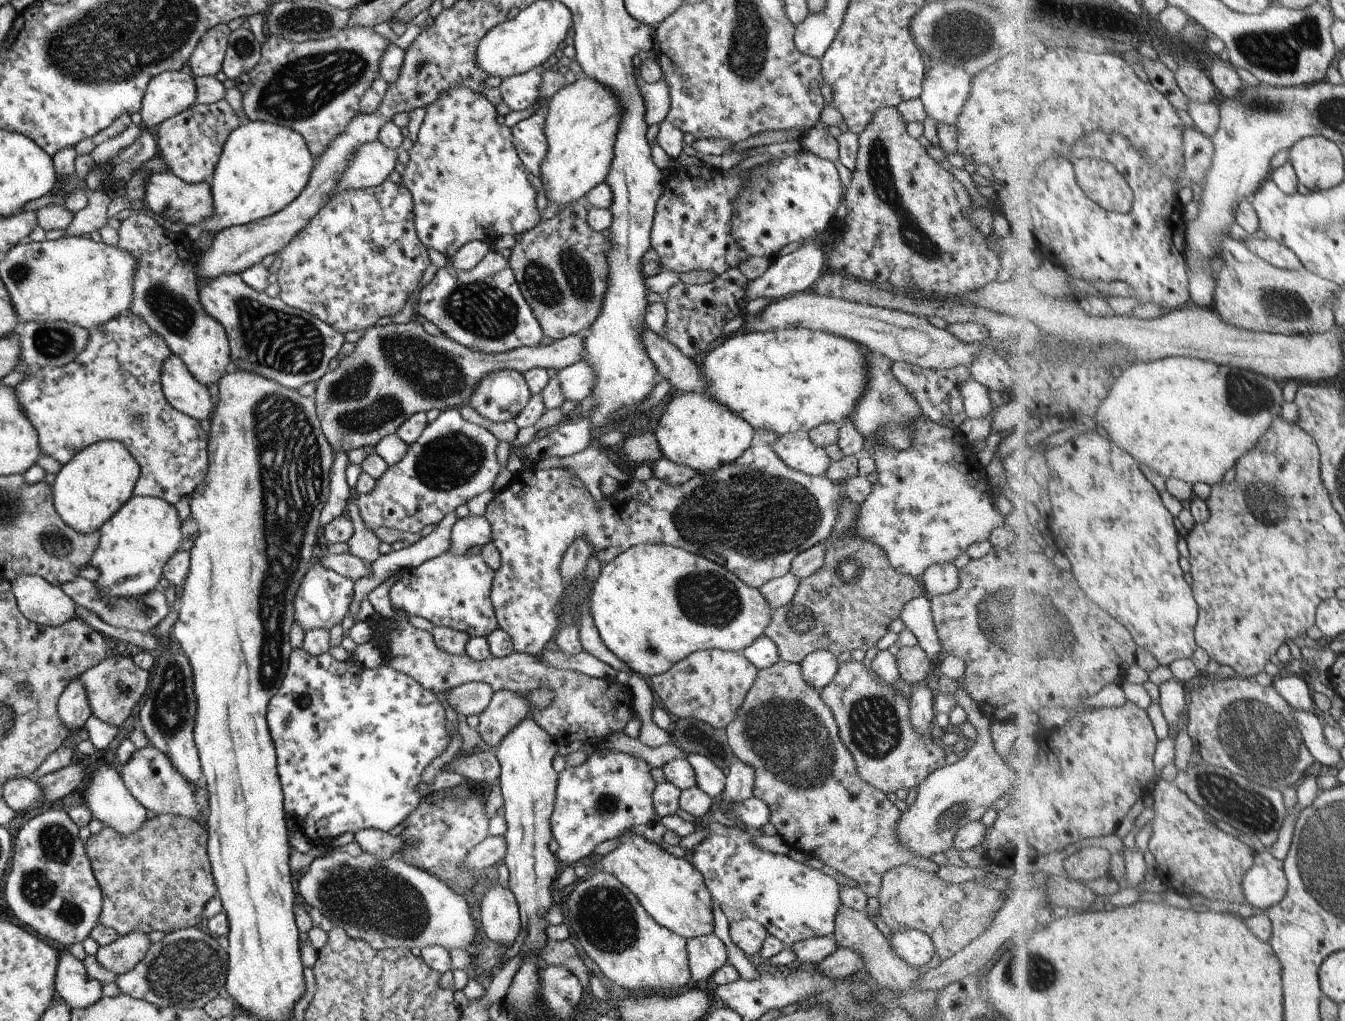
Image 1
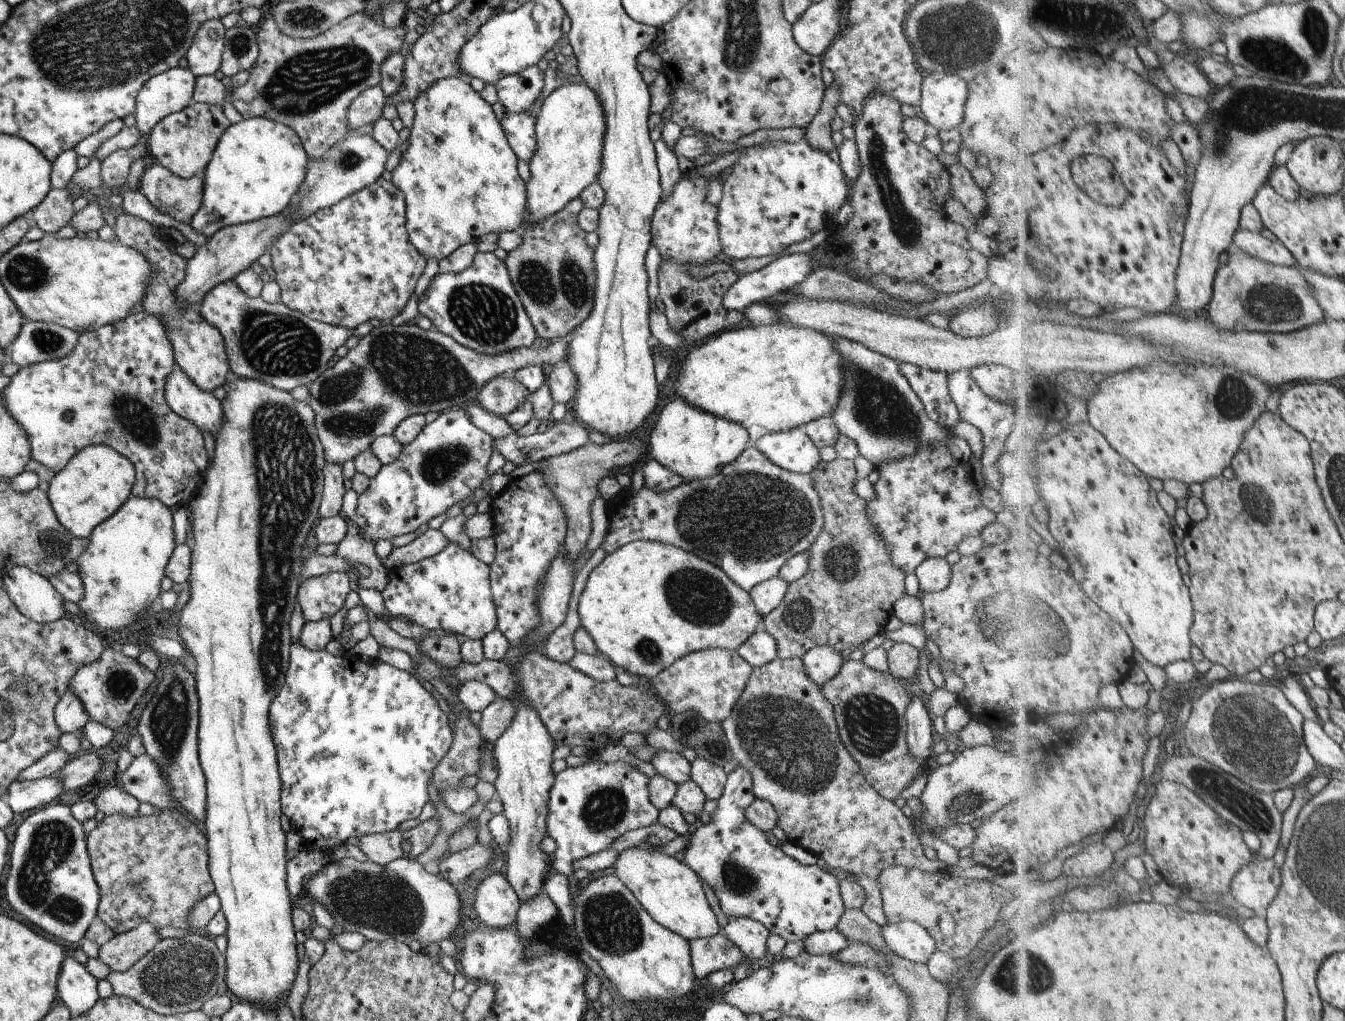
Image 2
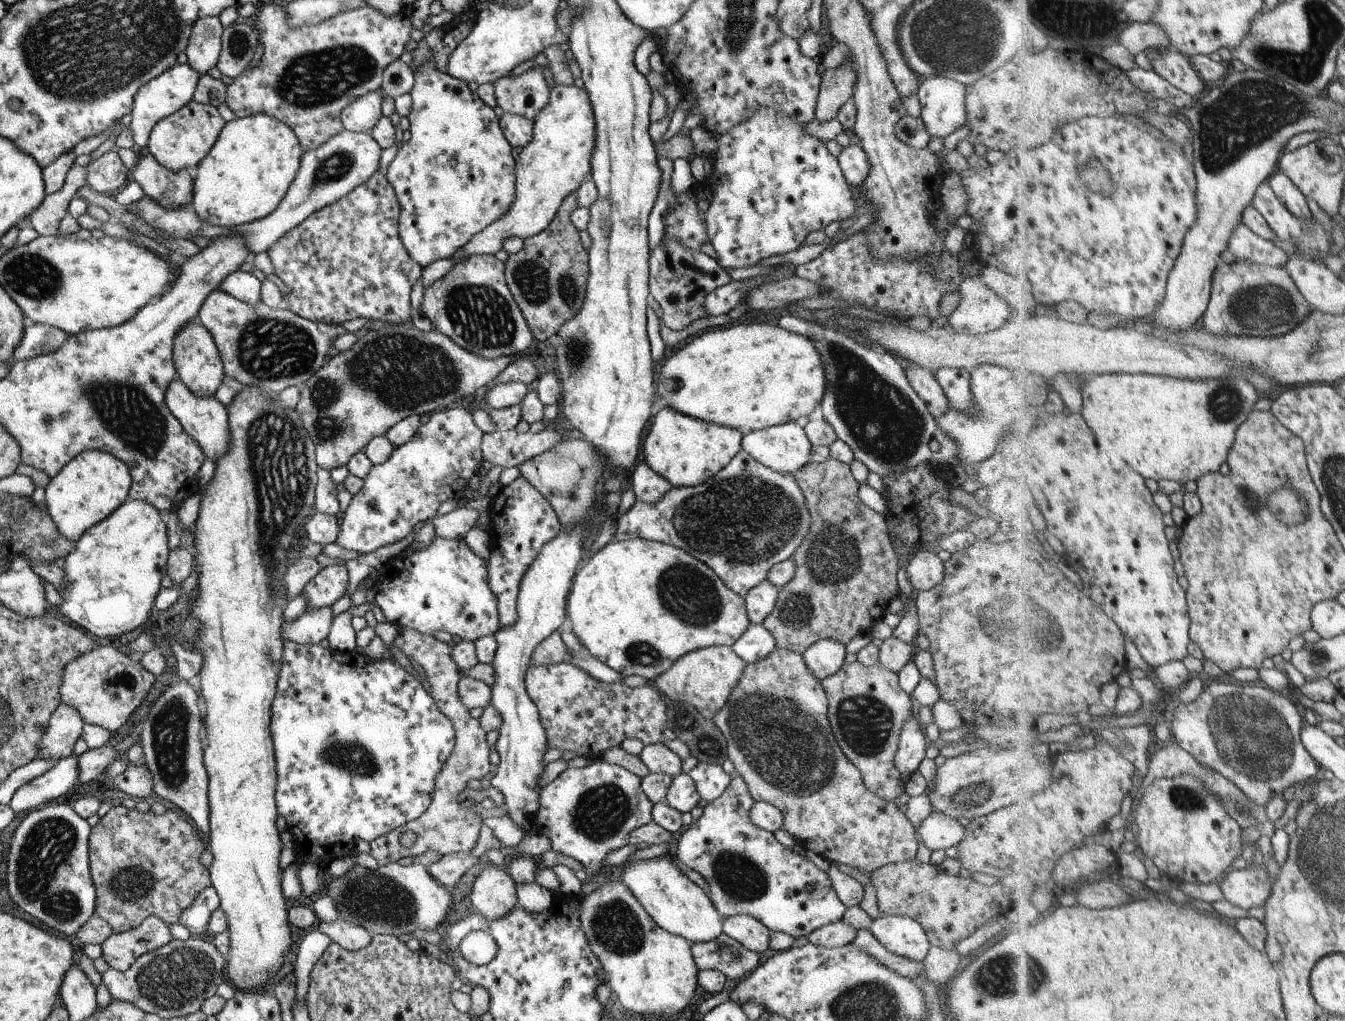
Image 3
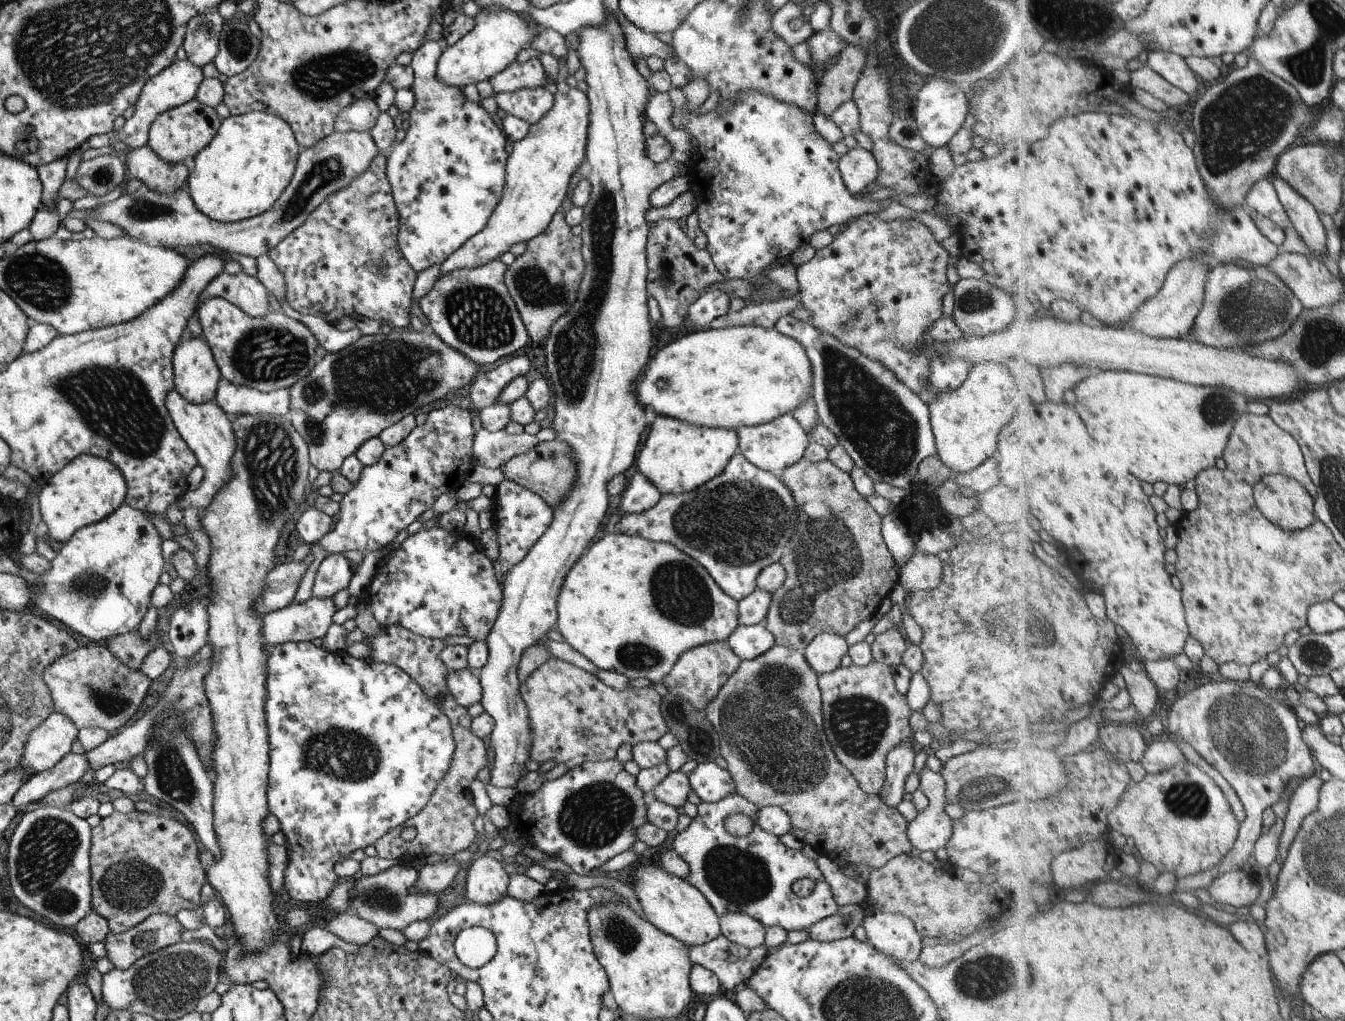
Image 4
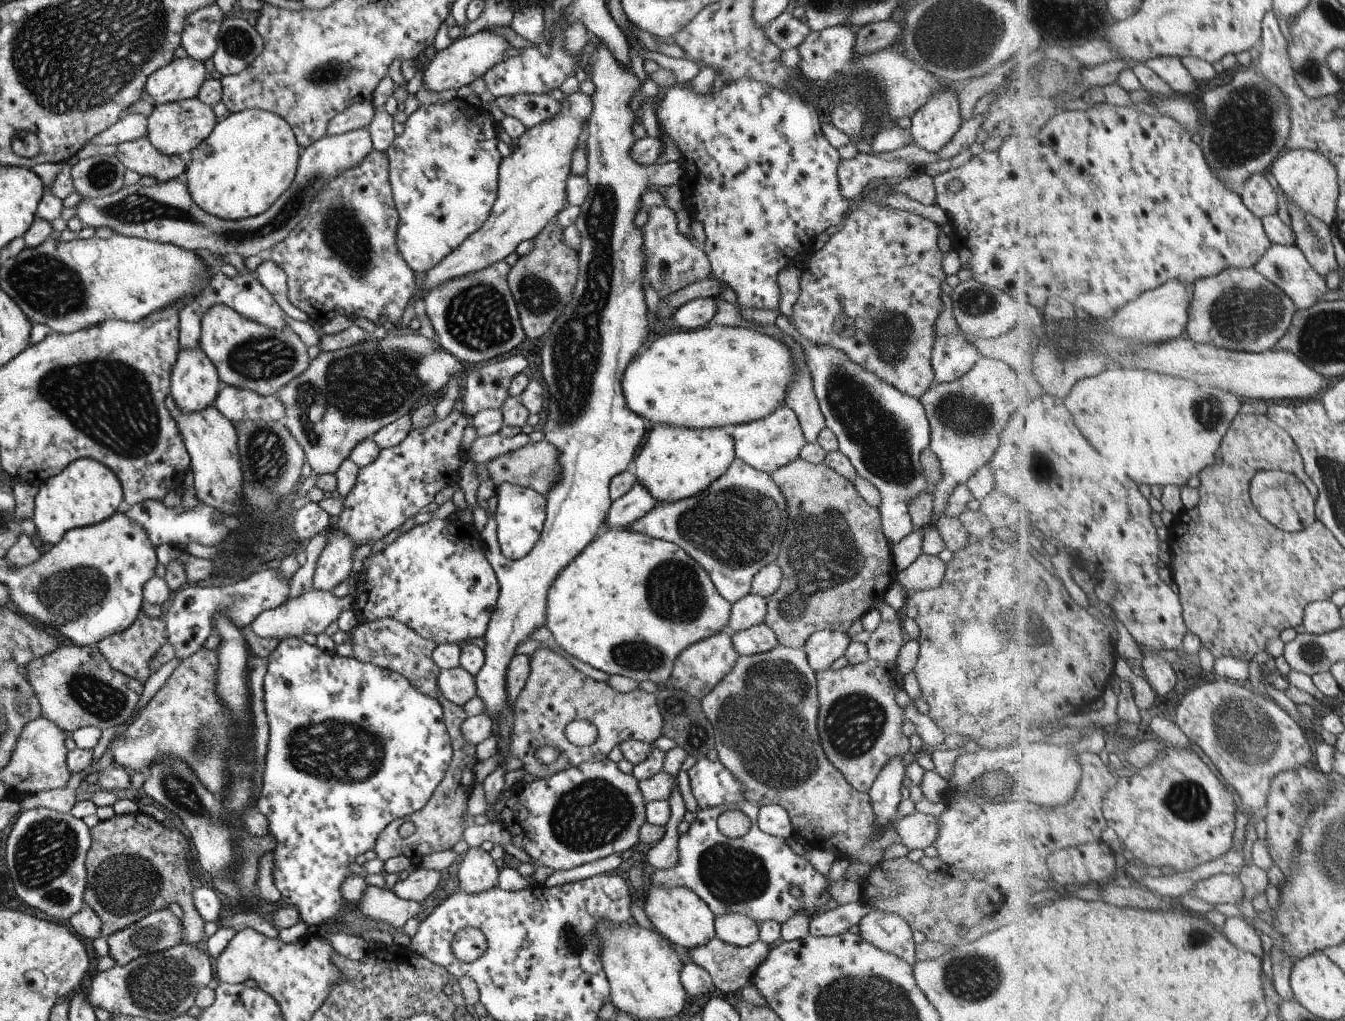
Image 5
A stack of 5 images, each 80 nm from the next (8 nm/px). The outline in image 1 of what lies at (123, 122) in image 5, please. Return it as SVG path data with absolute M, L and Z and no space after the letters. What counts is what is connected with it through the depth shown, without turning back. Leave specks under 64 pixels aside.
M163 71L149 79L139 114L141 126L149 130L196 102L194 77L181 71Z

